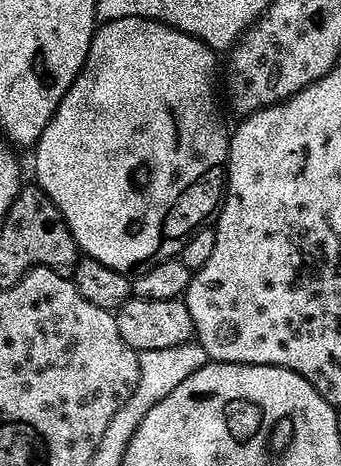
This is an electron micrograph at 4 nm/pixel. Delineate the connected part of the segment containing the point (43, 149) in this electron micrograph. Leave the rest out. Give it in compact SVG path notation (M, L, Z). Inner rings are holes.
M121 19L106 22L96 32L89 59L65 95L57 115L41 135L35 153L35 177L38 188L44 189L49 199L61 211L69 231L74 235L80 250L90 260L105 263L118 273L134 274L146 271L152 266L178 258L195 234L204 227L210 226L218 218L225 200L225 178L228 176L229 158L231 156L231 137L229 129L223 126L223 117L219 114L219 61L215 50L210 49L203 41L164 25L162 21L145 19Z

